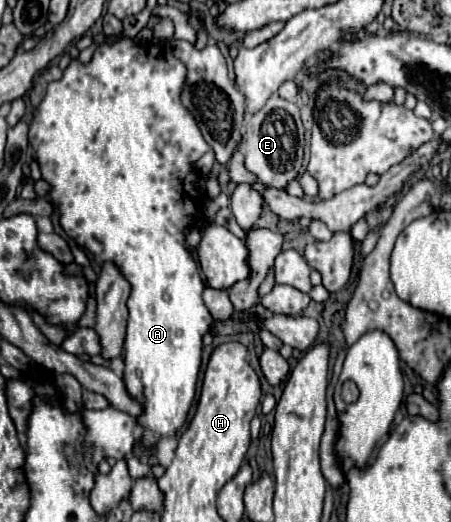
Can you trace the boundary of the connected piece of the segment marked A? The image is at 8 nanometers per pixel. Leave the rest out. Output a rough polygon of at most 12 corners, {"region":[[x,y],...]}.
{"region":[[70,61],[30,145],[60,225],[132,287],[144,445],[186,421],[214,319],[186,247],[210,147],[186,65]]}

